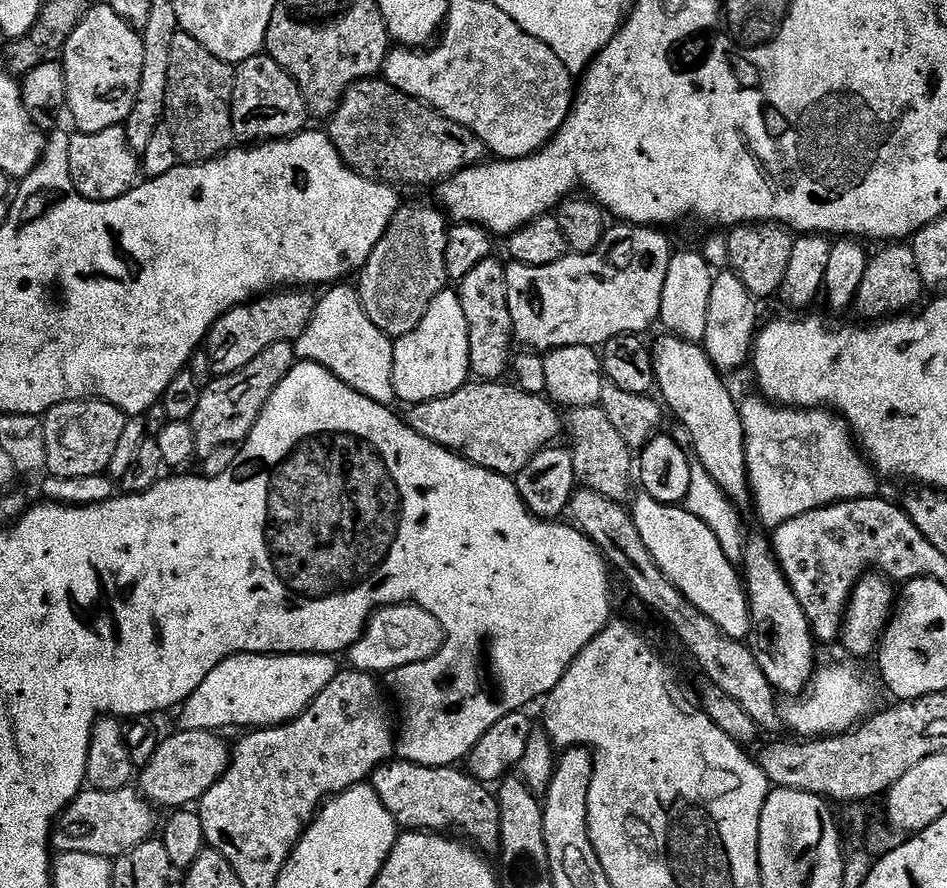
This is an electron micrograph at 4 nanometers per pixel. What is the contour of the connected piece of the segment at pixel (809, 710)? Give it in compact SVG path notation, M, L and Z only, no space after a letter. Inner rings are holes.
M832 664L829 668L821 667L813 675L812 683L799 696L789 699L783 705L782 715L785 725L789 729L793 728L800 738L823 738L843 734L855 729L869 715L868 707L872 704L872 688L868 685L868 680L852 664Z

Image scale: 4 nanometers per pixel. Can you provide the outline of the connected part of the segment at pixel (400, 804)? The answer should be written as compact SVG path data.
M396 758L380 765L372 773L370 787L376 791L378 798L382 798L382 806L390 810L401 829L429 834L455 834L471 842L481 853L499 853L500 803L496 800L496 792L468 775L467 771L456 766L422 766Z

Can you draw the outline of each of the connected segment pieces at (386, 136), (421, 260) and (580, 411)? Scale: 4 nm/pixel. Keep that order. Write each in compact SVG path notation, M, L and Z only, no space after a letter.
M383 78L359 80L350 85L327 124L328 137L345 164L359 176L382 184L436 186L462 170L473 168L486 156L483 142L466 126L399 92Z
M405 203L401 206L378 246L374 246L366 266L358 273L362 306L370 322L390 337L410 334L410 330L422 322L426 310L430 310L430 302L434 302L449 283L446 244L450 224L445 213L436 208L428 204Z
M599 406L571 409L566 416L566 436L572 439L570 451L574 458L574 474L583 487L603 494L605 498L621 502L627 501L633 495L633 449L628 448L626 442L622 442L622 434L618 434L618 429L610 422L610 418L606 418Z

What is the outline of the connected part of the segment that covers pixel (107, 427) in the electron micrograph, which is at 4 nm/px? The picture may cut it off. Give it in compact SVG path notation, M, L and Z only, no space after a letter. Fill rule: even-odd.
M71 400L65 404L54 406L45 412L43 417L46 434L46 472L48 476L62 478L86 478L90 474L104 474L108 471L110 458L114 458L114 449L122 438L122 430L126 430L129 417L114 405L104 400Z

